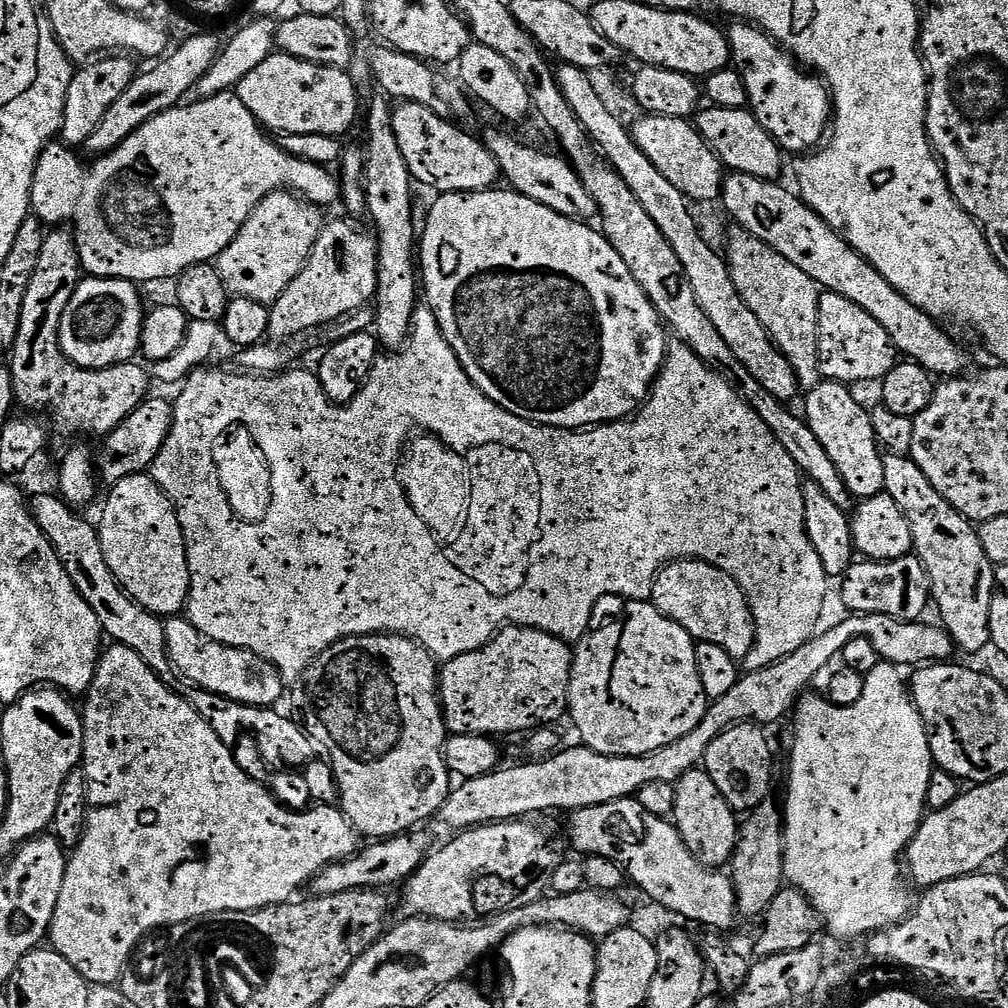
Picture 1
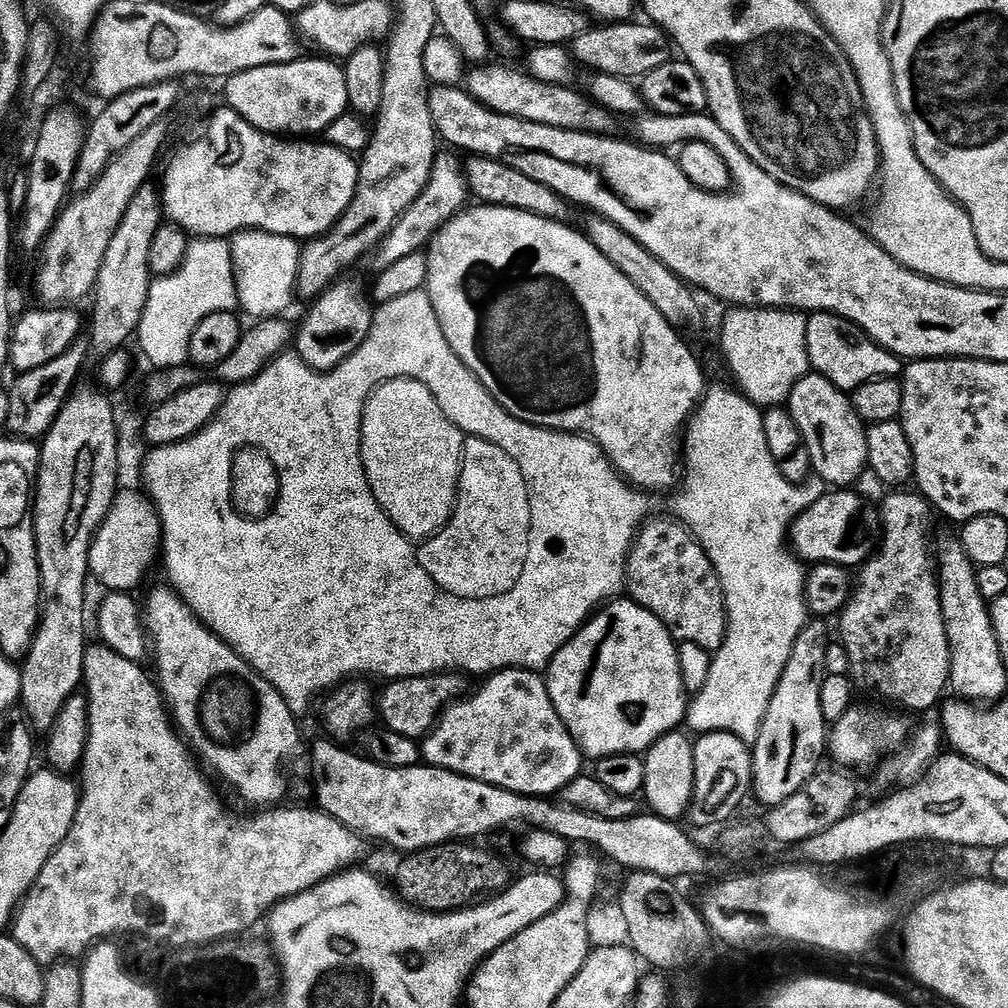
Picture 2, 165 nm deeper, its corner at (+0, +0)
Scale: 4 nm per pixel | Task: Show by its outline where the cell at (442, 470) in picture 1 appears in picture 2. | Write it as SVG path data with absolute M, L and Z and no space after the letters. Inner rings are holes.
M396 380L384 385L372 395L365 410L360 453L368 469L368 481L382 510L398 526L403 536L413 542L429 542L440 534L440 524L452 512L452 492L461 485L464 464L465 433L461 432L438 406L438 398L420 380Z

